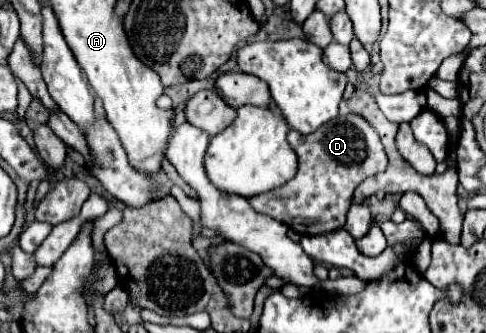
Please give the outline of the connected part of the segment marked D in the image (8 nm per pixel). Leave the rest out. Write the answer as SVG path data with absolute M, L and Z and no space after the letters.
M347 115L335 117L311 135L291 131L287 141L299 157L297 175L273 191L249 197L251 207L285 223L299 235L321 235L341 229L355 187L367 177L381 173L387 165L379 135L363 117Z

